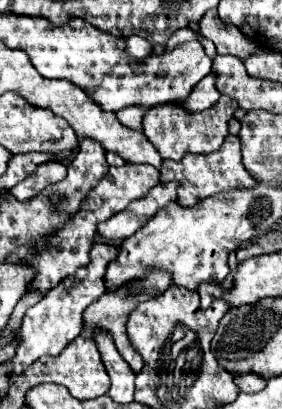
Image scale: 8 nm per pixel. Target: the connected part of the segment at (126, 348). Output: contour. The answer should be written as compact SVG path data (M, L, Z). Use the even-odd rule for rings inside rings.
M154 270L154 272L148 272L148 276L146 276L144 280L140 280L140 282L122 286L122 288L118 288L118 290L114 290L114 292L106 292L100 300L92 302L92 304L84 310L84 328L86 328L88 332L94 332L94 330L106 330L106 332L110 332L110 334L112 334L112 340L114 340L114 344L116 344L116 348L118 348L118 352L120 352L122 358L130 364L130 368L138 374L144 364L142 364L142 360L140 360L140 354L132 348L132 344L130 344L130 340L128 340L126 320L128 320L132 308L136 308L136 304L140 304L140 302L144 302L144 300L148 300L148 298L152 298L152 296L162 294L168 286L170 286L170 274L160 272L160 270Z

